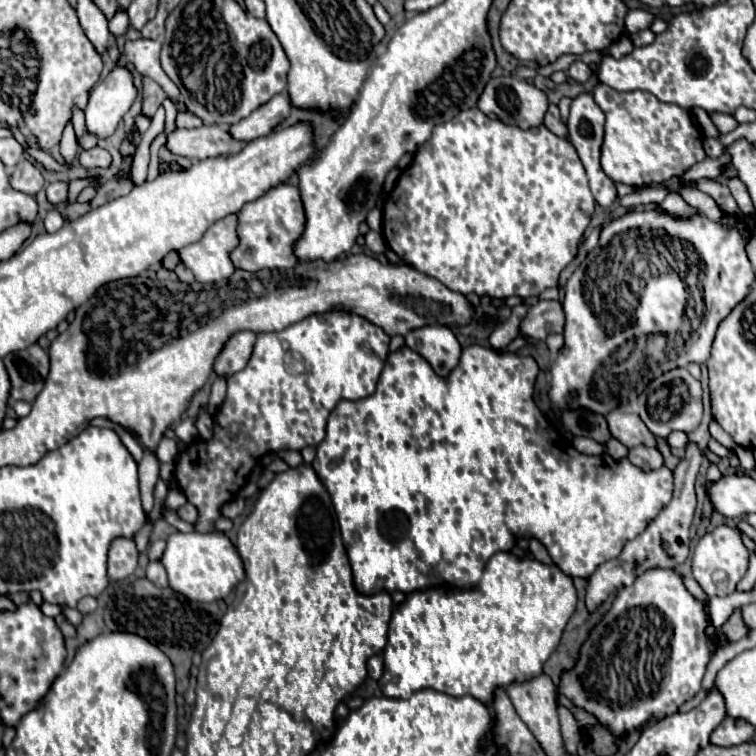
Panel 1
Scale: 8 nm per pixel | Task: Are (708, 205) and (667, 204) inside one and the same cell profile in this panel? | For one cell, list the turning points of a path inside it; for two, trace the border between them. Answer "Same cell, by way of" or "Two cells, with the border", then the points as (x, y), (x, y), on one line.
Two cells, with the border (679, 192), (679, 194), (684, 198), (684, 201), (686, 201), (688, 205), (691, 205), (692, 207), (698, 209), (699, 212)

